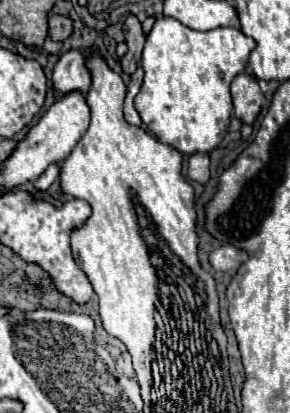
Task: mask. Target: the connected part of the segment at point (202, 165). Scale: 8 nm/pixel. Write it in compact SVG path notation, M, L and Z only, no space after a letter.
M194 153L188 157L188 177L206 185L210 181L210 161L206 153Z

